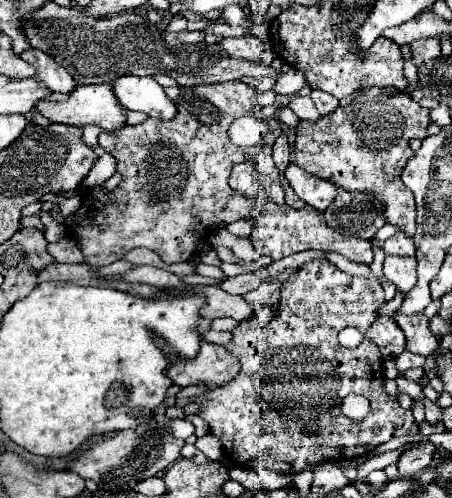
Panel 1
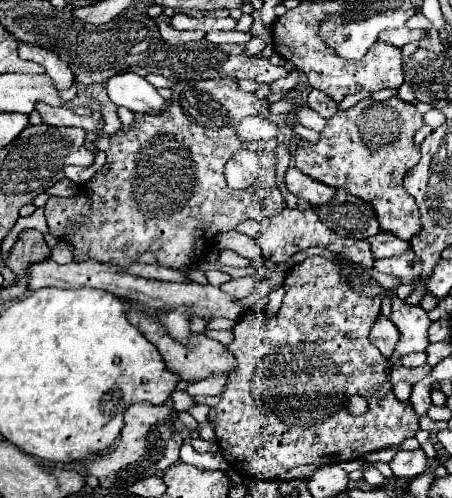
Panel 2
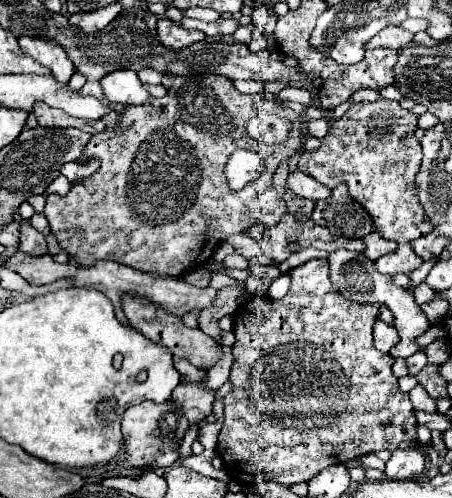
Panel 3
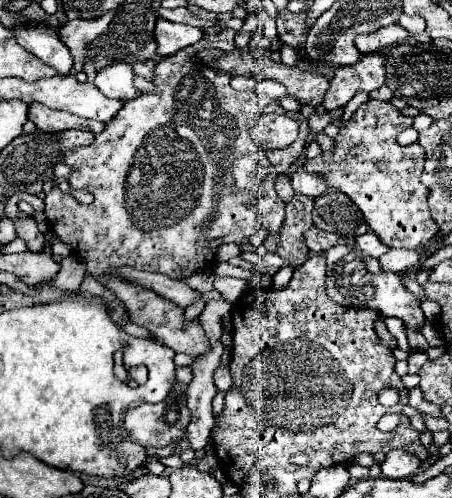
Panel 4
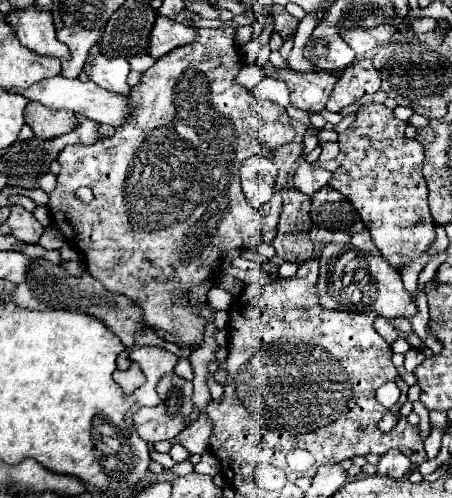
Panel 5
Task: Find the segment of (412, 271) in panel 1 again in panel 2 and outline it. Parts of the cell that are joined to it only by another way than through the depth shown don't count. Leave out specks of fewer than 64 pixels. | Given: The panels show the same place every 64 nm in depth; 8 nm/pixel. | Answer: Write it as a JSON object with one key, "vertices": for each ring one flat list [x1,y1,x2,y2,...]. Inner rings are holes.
{"vertices":[[410,250,410,252,402,254,402,256,376,260,374,268,378,272,384,272,384,274,390,274,390,276,398,278,400,284,404,286,404,284,412,284,420,276,422,264,420,264,420,258]]}

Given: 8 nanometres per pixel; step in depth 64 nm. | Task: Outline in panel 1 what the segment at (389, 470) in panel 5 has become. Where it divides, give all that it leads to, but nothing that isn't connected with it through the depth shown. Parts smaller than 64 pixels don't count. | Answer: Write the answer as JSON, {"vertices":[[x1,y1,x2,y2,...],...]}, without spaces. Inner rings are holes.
{"vertices":[[422,444,422,446,410,448,408,452,404,452,400,456,400,460,398,460,400,476,402,478,414,478,414,476,418,476,422,470,426,470,432,464,434,452,436,452,434,444]]}

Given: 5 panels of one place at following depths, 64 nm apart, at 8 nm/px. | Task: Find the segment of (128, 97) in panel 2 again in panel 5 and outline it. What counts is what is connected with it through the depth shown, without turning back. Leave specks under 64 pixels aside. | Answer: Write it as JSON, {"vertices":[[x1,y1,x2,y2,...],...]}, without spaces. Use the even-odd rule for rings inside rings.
{"vertices":[[96,56,96,60,92,62,90,80,112,94,128,96,132,92,132,88,128,86,128,72,130,72,130,64,126,58,110,60,104,56]]}

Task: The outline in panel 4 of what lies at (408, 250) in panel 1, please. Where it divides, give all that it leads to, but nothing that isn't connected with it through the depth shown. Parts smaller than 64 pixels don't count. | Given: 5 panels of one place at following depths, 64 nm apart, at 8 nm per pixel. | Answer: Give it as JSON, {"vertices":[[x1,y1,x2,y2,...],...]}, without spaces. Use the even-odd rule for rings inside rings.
{"vertices":[[368,232,368,234,362,234,356,238,356,248,366,252,368,256,372,258,380,258,382,254,386,254,390,248,386,244,380,242,378,236,374,236,374,232]]}

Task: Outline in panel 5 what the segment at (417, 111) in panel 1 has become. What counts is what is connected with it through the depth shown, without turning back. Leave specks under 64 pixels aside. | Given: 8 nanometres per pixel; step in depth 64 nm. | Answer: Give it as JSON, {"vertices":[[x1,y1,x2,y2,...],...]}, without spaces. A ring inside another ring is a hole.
{"vertices":[[364,102,356,120,338,136,340,154,326,164,316,162,316,166,324,166,334,174,328,186,342,192,354,204,374,244,394,268,402,268,422,256,434,240,428,188,422,178,424,148,420,148,420,142,404,138,406,126,408,122,398,120,392,108,378,102]]}

